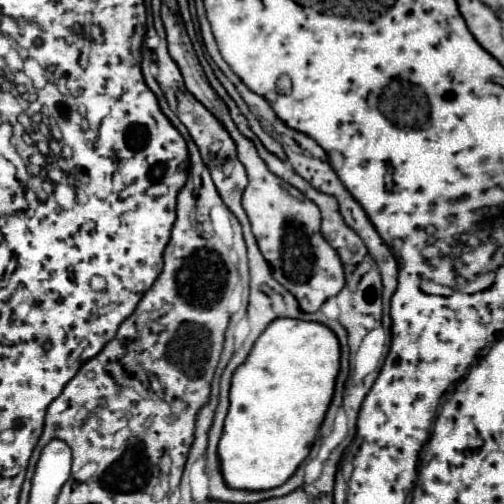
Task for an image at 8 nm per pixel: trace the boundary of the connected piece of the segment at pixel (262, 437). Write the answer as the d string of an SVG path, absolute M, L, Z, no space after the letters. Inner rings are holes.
M273 321L265 333L255 341L247 359L235 369L229 389L229 411L223 425L223 435L217 445L219 467L225 485L241 491L265 491L283 485L301 461L309 455L309 449L317 437L319 425L331 403L335 377L339 373L339 341L313 321Z

